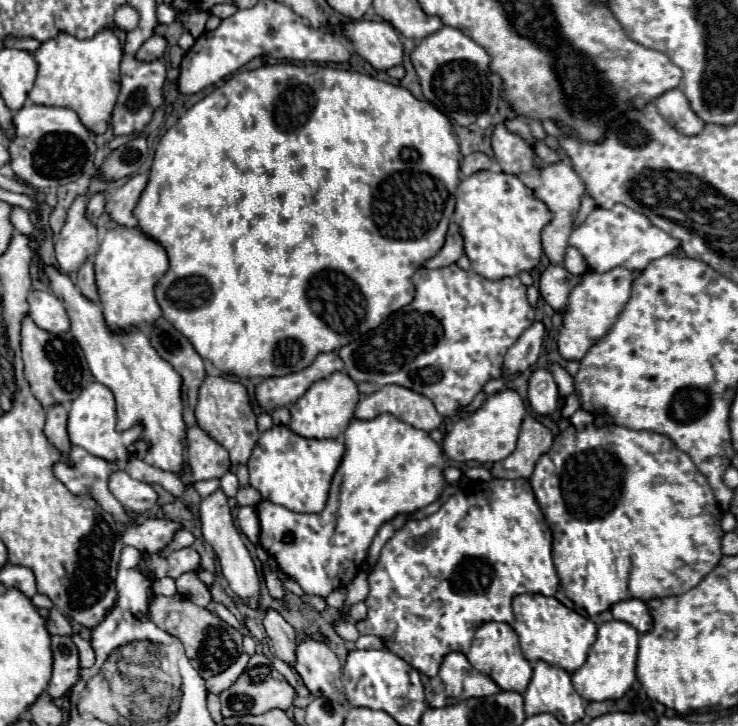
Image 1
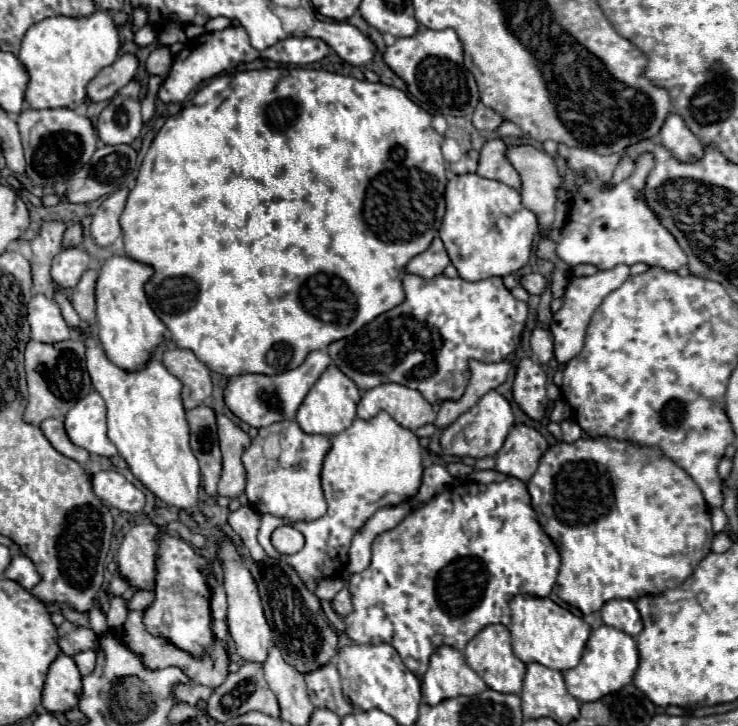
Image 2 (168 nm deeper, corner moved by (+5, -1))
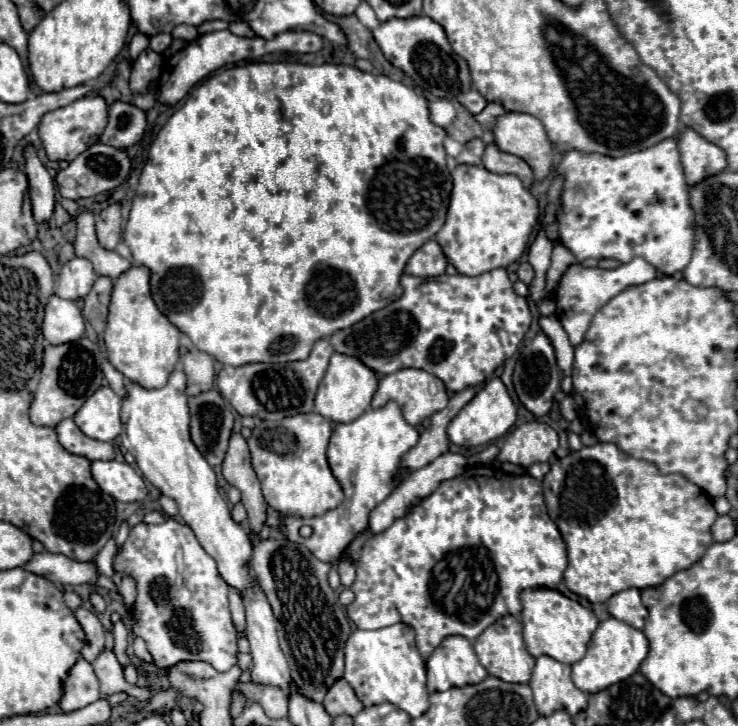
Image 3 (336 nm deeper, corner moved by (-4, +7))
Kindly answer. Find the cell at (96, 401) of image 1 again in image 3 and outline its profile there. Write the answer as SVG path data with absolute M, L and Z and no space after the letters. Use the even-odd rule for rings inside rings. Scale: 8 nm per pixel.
M98 388L76 412L74 422L94 440L114 442L120 434L120 396L110 388Z

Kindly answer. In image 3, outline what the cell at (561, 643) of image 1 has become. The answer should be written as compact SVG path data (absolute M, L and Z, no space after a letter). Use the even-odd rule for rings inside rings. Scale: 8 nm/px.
M528 588L520 594L520 600L524 606L522 608L524 644L534 658L546 654L562 664L574 664L584 658L586 646L598 626L598 618L590 608L584 608L576 600L570 600L558 590L550 588Z

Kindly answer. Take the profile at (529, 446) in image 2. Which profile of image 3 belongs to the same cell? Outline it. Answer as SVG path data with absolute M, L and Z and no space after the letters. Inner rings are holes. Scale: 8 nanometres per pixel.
M532 420L514 428L496 458L496 466L504 462L528 468L536 462L548 462L558 448L558 434L544 422Z

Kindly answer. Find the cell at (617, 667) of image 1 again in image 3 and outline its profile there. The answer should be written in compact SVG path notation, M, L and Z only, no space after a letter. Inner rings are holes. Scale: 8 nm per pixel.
M608 618L608 620L600 622L596 632L592 634L586 656L572 666L572 682L582 692L590 692L590 694L606 690L608 686L632 676L640 668L640 664L646 656L648 656L648 638L644 636L644 632L632 628L616 618Z

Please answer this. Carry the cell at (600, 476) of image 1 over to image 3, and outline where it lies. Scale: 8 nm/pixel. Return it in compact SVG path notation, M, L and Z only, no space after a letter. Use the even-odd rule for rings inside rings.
M598 442L570 452L564 458L552 458L550 472L544 476L542 484L548 514L560 528L568 548L564 584L592 604L606 602L626 588L642 590L662 584L668 576L696 564L714 542L712 524L718 514L708 494L680 474L660 474L656 464L632 458L616 444Z

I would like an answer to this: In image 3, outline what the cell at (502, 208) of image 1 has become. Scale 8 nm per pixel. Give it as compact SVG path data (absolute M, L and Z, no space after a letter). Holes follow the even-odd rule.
M456 166L452 170L452 180L454 188L448 216L442 230L436 234L450 264L454 264L460 274L478 276L518 262L540 218L538 202L530 190L522 186L518 176L494 174L484 166Z

